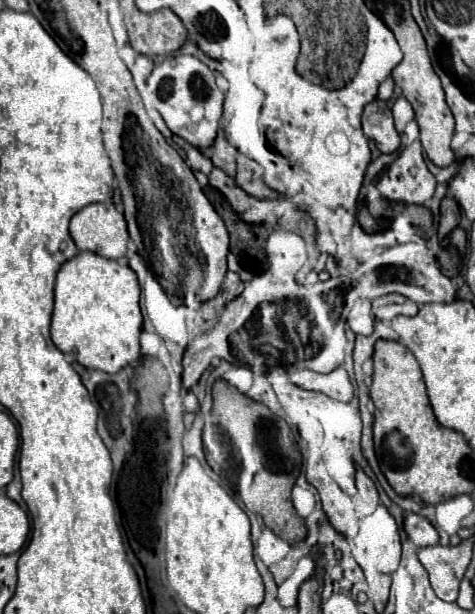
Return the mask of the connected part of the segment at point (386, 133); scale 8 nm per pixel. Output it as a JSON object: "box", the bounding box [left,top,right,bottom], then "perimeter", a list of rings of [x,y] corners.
{"box":[363,99,399,153],"perimeter":[[[373,99],[363,111],[363,133],[381,153],[393,153],[399,147],[399,133],[393,127],[393,117],[385,101]]]}

